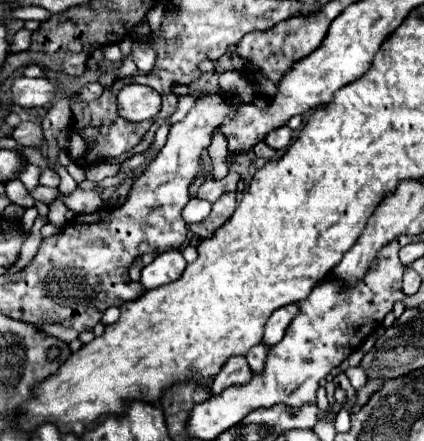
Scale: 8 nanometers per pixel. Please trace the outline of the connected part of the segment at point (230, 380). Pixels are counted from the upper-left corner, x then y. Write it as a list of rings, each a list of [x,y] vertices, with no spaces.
[[[232,356],[224,364],[224,368],[218,372],[216,380],[212,382],[212,394],[220,394],[232,384],[244,384],[252,378],[252,370],[248,368],[248,362],[244,356]]]

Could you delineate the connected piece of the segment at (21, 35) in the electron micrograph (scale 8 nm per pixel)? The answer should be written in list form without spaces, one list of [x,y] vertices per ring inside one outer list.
[[[18,30],[12,38],[12,44],[8,46],[8,52],[22,52],[30,46],[30,30]]]

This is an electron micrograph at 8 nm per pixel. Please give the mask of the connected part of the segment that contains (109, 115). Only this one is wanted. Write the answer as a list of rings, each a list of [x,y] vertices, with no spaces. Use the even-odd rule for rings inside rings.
[[[132,78],[116,80],[114,86],[106,88],[98,100],[94,100],[94,102],[76,102],[72,106],[72,128],[70,128],[68,154],[72,156],[72,160],[76,164],[92,166],[92,164],[96,164],[98,160],[102,160],[106,156],[120,156],[122,152],[134,148],[142,140],[142,136],[148,132],[148,128],[152,126],[152,120],[146,120],[146,122],[140,122],[140,124],[130,124],[128,120],[118,116],[116,94],[130,80]]]

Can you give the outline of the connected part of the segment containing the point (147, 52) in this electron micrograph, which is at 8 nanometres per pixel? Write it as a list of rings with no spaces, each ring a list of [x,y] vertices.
[[[140,42],[140,44],[134,44],[134,48],[132,48],[132,60],[140,72],[148,74],[154,68],[156,52],[146,42]]]

